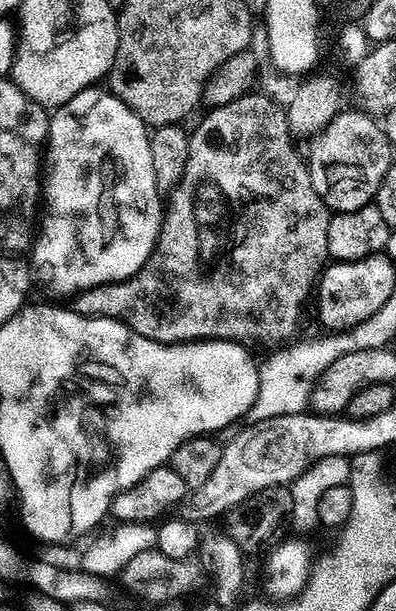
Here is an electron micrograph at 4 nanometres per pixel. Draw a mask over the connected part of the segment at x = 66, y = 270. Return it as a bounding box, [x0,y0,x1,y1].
[30,86,162,296]

